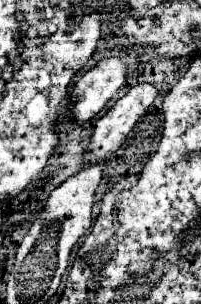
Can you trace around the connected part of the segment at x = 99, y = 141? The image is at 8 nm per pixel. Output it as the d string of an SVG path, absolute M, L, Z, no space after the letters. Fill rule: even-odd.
M138 83L134 87L130 87L126 91L126 95L122 95L110 109L108 113L96 121L96 127L94 127L94 135L92 135L92 141L88 145L88 151L84 155L84 163L86 165L92 165L92 163L104 163L106 159L112 157L112 153L120 147L120 143L128 137L128 133L132 131L132 127L136 125L138 117L142 113L146 113L146 109L152 105L152 101L158 97L158 89L156 85L152 83Z

